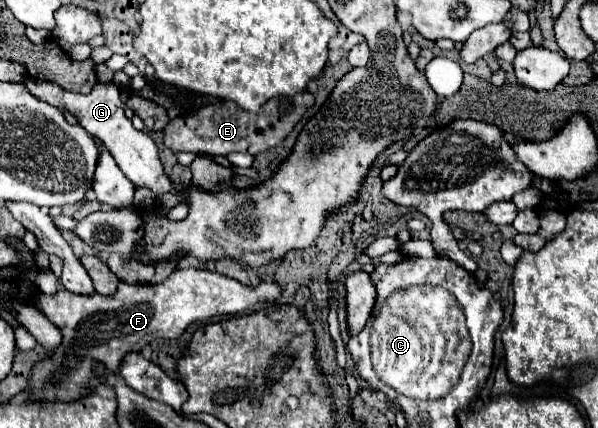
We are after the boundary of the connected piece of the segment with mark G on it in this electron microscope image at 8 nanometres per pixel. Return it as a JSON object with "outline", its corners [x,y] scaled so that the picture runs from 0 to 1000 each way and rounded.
{"outline":[[[45,182],[42,187],[42,206],[65,234],[85,243],[89,252],[95,252],[99,262],[115,262],[119,271],[129,276],[129,285],[159,322],[166,322],[182,355],[189,360],[192,379],[196,364],[199,369],[199,393],[212,411],[227,437],[259,439],[259,453],[276,453],[289,439],[286,421],[279,416],[269,379],[266,379],[266,360],[263,360],[263,341],[259,332],[222,299],[219,280],[209,276],[206,266],[206,234],[202,234],[202,215],[192,196],[162,196],[149,220],[122,220],[102,201],[95,201],[92,192],[82,187],[65,187],[65,182]]]}

